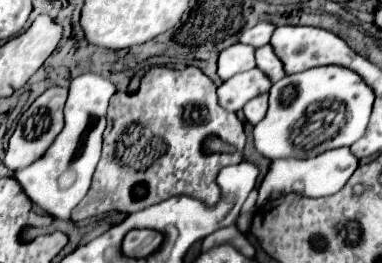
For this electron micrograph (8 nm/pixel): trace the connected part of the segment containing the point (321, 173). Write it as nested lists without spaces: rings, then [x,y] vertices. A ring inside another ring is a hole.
[[[350,147],[324,151],[314,159],[296,159],[296,193],[319,198],[338,193],[358,167]]]

